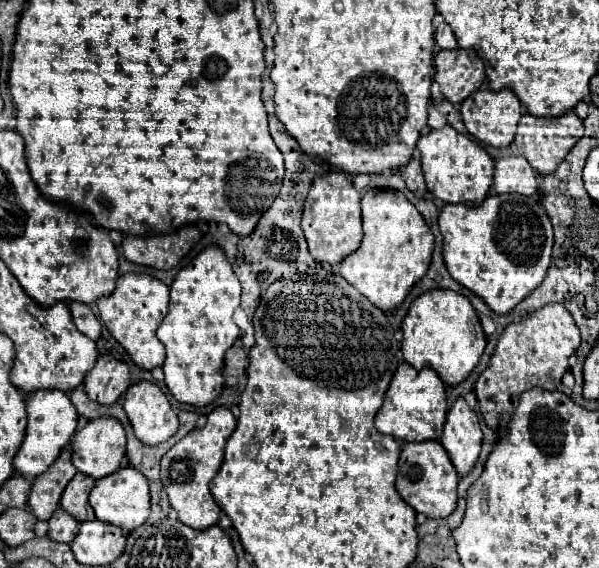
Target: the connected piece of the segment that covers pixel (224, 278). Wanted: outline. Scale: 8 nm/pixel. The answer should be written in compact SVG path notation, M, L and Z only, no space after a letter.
M215 244L207 246L203 252L199 252L175 276L175 280L171 284L169 310L167 310L167 316L163 318L163 322L157 328L157 338L167 348L167 356L165 356L165 362L163 362L165 384L179 402L193 404L193 406L205 406L219 396L219 392L223 388L223 376L219 374L219 370L223 366L223 356L239 336L239 328L231 320L233 310L239 306L239 296L241 296L241 284L239 284L239 280L233 272L225 252Z

